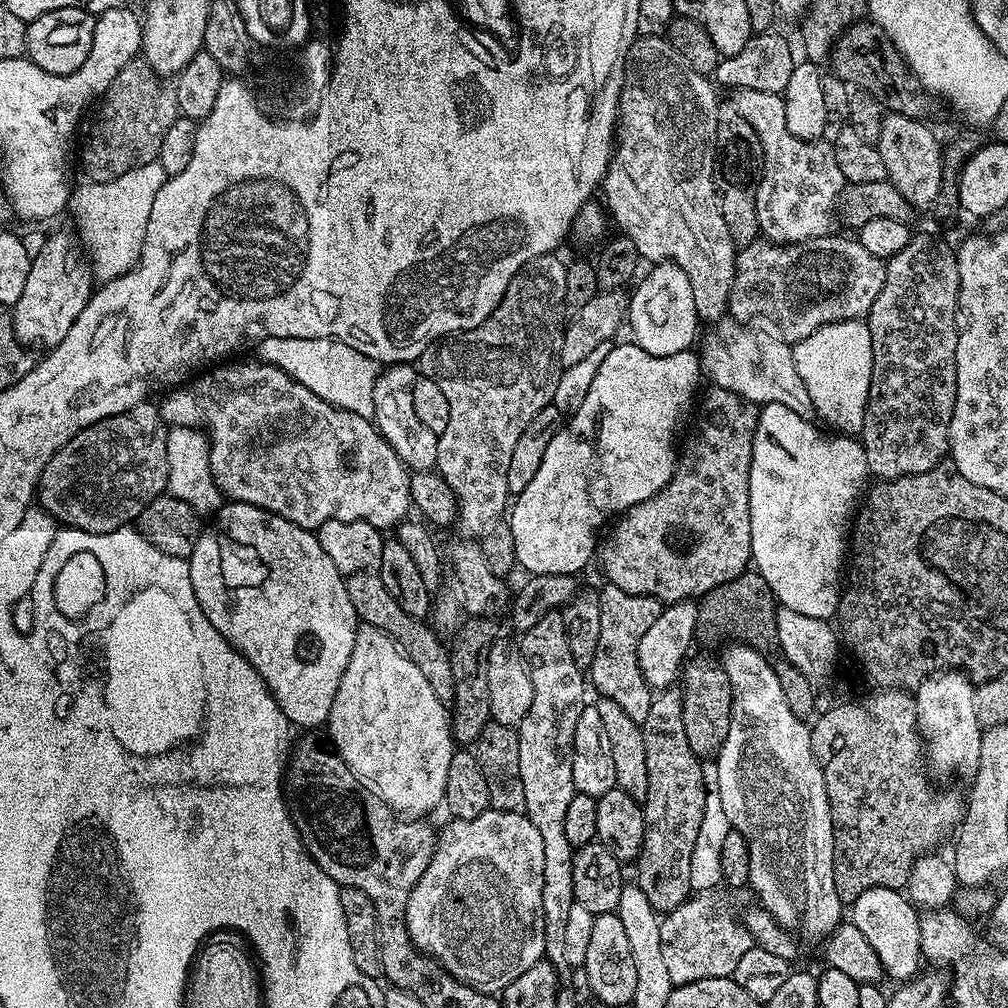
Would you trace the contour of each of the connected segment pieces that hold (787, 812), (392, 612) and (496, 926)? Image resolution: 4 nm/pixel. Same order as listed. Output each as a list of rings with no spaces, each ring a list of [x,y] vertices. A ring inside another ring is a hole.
[[[743,642],[733,643],[722,655],[724,673],[732,687],[732,705],[730,706],[729,730],[726,734],[720,751],[714,757],[714,771],[718,774],[718,794],[722,798],[722,810],[726,810],[726,818],[731,831],[742,834],[746,838],[746,846],[750,850],[750,878],[748,884],[756,891],[759,907],[766,909],[774,919],[788,932],[797,937],[825,936],[831,937],[832,932],[842,920],[840,907],[842,901],[838,890],[834,886],[834,830],[832,829],[832,815],[830,814],[830,802],[826,794],[826,782],[820,769],[820,763],[814,758],[812,749],[811,727],[801,717],[790,710],[786,694],[782,690],[782,682],[778,682],[778,674],[772,669],[772,660],[758,650],[754,650],[749,644]]]
[[[379,571],[359,572],[347,577],[346,583],[350,602],[354,605],[357,617],[364,624],[373,624],[378,630],[387,634],[408,655],[410,662],[414,662],[414,666],[418,666],[418,670],[422,670],[426,682],[430,682],[434,694],[438,694],[440,701],[446,706],[451,705],[454,698],[452,658],[449,645],[443,644],[439,640],[441,637],[438,635],[437,629],[431,623],[406,614],[406,610],[402,610],[402,606],[398,606],[398,602],[394,602],[390,590],[386,590]]]
[[[489,810],[478,814],[473,820],[447,821],[449,824],[439,829],[436,837],[436,849],[430,858],[430,866],[426,866],[426,874],[418,878],[414,890],[406,906],[406,926],[414,946],[427,956],[433,956],[458,982],[470,986],[476,992],[500,994],[514,978],[518,978],[524,971],[530,970],[534,962],[542,959],[542,921],[540,919],[540,835],[534,830],[534,822],[530,822],[523,812],[498,812]]]

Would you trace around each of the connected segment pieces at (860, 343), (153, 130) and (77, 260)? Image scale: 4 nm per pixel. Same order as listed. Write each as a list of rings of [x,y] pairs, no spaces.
[[[863,319],[834,322],[827,328],[820,328],[792,348],[792,357],[800,368],[802,382],[810,390],[810,402],[821,421],[852,426],[864,421],[864,402],[872,373],[872,343]]]
[[[143,58],[132,60],[118,70],[118,78],[110,82],[98,101],[96,121],[84,136],[84,149],[78,152],[89,181],[110,182],[135,167],[159,161],[162,138],[180,116],[175,87],[167,88],[163,83],[167,84]]]
[[[64,232],[54,233],[40,249],[35,249],[26,287],[22,289],[22,298],[11,305],[14,334],[29,349],[56,348],[58,342],[70,334],[70,326],[78,322],[78,314],[82,314],[93,291],[93,270],[82,255],[77,241],[72,241]]]

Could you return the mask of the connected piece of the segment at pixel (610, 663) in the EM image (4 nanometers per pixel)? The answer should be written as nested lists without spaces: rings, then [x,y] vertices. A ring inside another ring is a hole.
[[[605,583],[603,587],[598,592],[602,631],[598,633],[598,650],[594,650],[590,684],[600,691],[603,699],[622,706],[632,721],[643,726],[646,714],[650,714],[654,690],[646,678],[642,678],[642,670],[638,666],[638,642],[642,642],[642,634],[654,626],[654,618],[658,618],[662,604],[653,596],[630,594],[626,590],[618,590],[618,586],[613,584]]]

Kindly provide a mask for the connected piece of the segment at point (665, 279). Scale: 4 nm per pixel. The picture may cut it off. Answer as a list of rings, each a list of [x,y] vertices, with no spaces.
[[[656,262],[649,268],[652,269],[644,277],[643,275],[639,277],[640,285],[638,280],[630,292],[626,324],[629,329],[632,327],[631,339],[639,348],[646,350],[646,354],[669,356],[687,352],[696,340],[696,324],[698,325],[698,317],[694,310],[694,290],[690,290],[690,278],[686,278],[686,272],[671,262]]]

